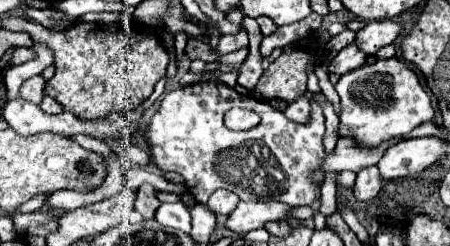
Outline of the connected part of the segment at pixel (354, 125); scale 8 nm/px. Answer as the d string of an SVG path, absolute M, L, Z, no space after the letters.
M378 59L374 65L358 67L340 77L336 91L342 99L340 137L350 135L362 147L376 147L386 139L410 133L434 117L432 101L418 75L402 59Z

